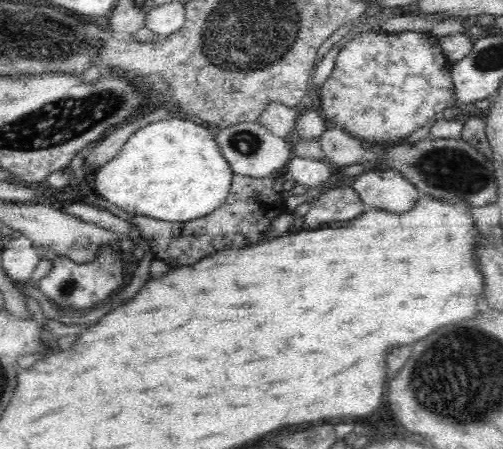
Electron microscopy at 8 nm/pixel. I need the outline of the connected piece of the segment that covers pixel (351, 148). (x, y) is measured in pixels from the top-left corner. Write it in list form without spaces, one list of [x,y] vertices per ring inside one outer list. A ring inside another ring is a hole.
[[[329,129],[319,139],[325,156],[335,162],[340,169],[347,165],[358,164],[365,152],[362,140],[341,129]]]

